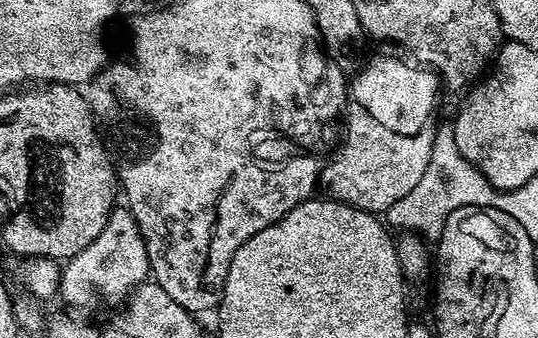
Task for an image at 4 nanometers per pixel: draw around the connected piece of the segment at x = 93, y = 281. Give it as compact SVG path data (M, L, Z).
M115 208L108 216L108 224L104 224L104 232L100 232L100 236L96 236L96 240L92 240L84 252L62 266L58 294L71 306L71 311L94 310L101 302L107 302L110 306L117 302L125 303L137 286L141 286L150 277L146 240L140 232L138 222L129 210Z

